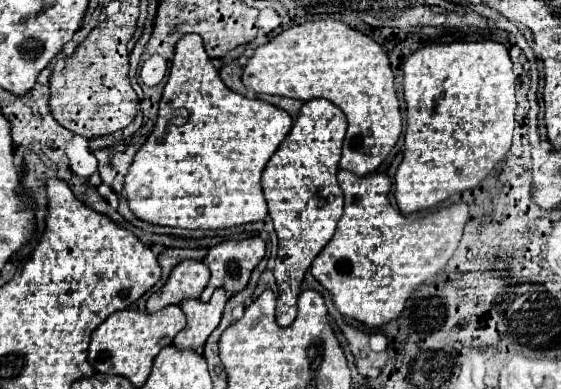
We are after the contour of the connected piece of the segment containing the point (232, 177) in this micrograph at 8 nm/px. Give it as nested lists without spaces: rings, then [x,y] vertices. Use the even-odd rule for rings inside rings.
[[[199,35],[181,37],[171,63],[155,129],[137,151],[129,173],[125,175],[129,209],[147,223],[181,229],[227,229],[265,219],[267,203],[261,189],[261,173],[293,127],[289,113],[261,99],[247,99],[233,93],[211,65]]]

